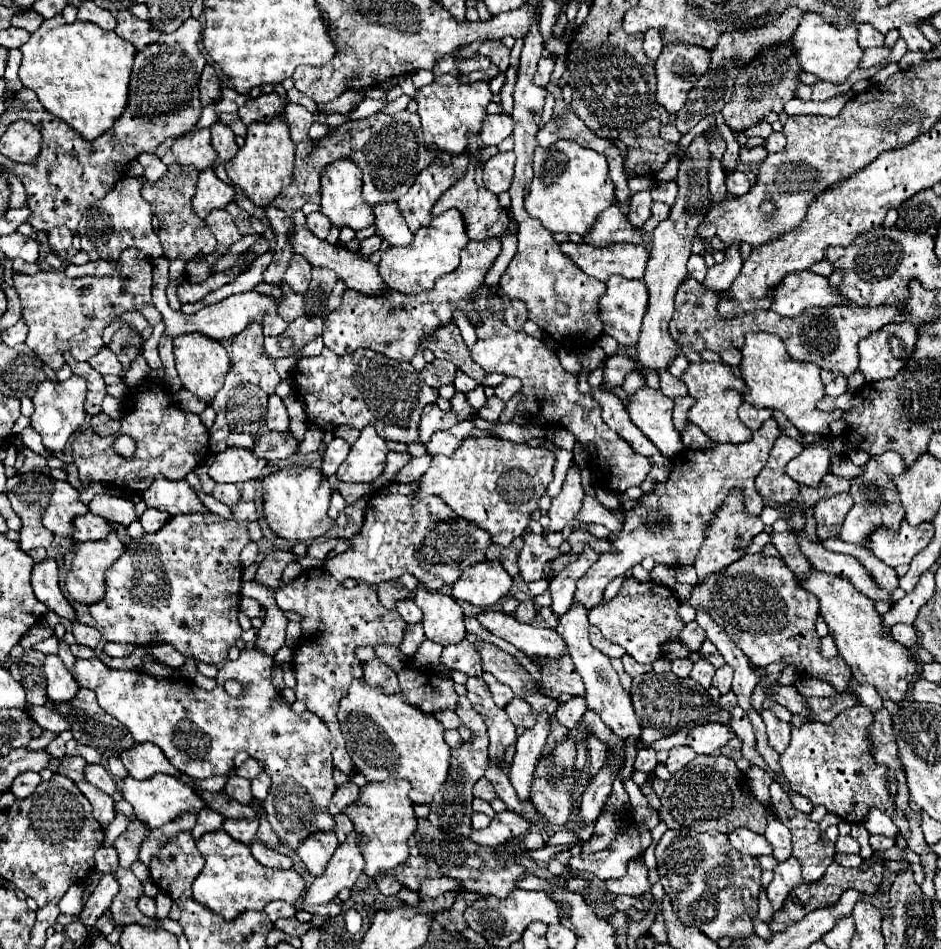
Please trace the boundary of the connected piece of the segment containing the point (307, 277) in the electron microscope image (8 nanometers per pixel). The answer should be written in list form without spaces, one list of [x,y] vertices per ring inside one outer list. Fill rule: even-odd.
[[[295,257],[289,261],[289,267],[281,279],[281,283],[287,283],[289,289],[293,293],[305,293],[307,287],[309,287],[309,281],[311,281],[311,265],[307,261],[303,261],[303,257]]]

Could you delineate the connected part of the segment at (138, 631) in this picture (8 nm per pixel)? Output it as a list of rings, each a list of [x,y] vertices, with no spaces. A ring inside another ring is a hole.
[[[247,481],[241,491],[239,503],[231,507],[231,517],[215,513],[187,513],[175,515],[155,533],[145,533],[139,539],[127,543],[127,551],[107,569],[107,591],[99,603],[89,605],[89,613],[103,629],[107,641],[131,643],[137,647],[149,647],[157,643],[169,643],[185,657],[203,661],[209,665],[221,665],[227,659],[227,649],[241,637],[237,623],[239,613],[239,589],[243,567],[239,561],[241,549],[249,543],[247,523],[257,521],[255,513],[255,487],[257,481]]]

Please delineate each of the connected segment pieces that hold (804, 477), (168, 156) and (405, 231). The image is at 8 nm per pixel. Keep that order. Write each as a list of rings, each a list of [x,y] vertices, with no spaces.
[[[809,445],[799,457],[787,463],[785,473],[797,483],[807,487],[819,487],[821,479],[829,473],[829,449],[823,445]]]
[[[199,129],[195,133],[187,133],[187,135],[181,135],[179,139],[175,139],[175,143],[161,157],[161,161],[165,165],[171,165],[171,163],[193,165],[195,169],[203,171],[213,165],[215,155],[217,153],[211,145],[211,131]]]
[[[385,201],[375,205],[375,227],[377,235],[383,237],[389,245],[409,245],[413,241],[413,233],[403,221],[401,209],[395,201]]]

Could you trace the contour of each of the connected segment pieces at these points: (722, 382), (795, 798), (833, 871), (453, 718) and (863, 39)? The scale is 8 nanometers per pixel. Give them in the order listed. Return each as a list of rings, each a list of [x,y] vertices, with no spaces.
[[[699,361],[699,363],[689,363],[687,371],[681,375],[681,379],[685,381],[685,385],[689,387],[689,395],[695,399],[695,405],[689,409],[689,421],[697,427],[701,427],[701,431],[711,437],[715,443],[743,443],[751,439],[751,431],[741,423],[741,419],[737,417],[737,409],[743,403],[743,381],[731,371],[731,367],[727,367],[725,363],[707,363],[707,361]]]
[[[795,791],[791,793],[791,803],[793,803],[793,807],[795,807],[797,811],[803,811],[803,813],[811,813],[811,809],[814,807],[809,799],[799,797],[799,793],[795,793]]]
[[[877,861],[873,867],[869,867],[869,871],[861,871],[861,869],[847,869],[847,867],[841,867],[839,863],[831,863],[827,867],[827,873],[823,875],[821,881],[817,881],[815,885],[799,885],[791,891],[791,895],[787,897],[785,901],[785,909],[781,909],[779,913],[775,913],[775,917],[771,919],[771,933],[779,933],[783,931],[787,925],[793,925],[797,921],[801,921],[807,913],[815,911],[815,909],[821,909],[821,907],[831,907],[835,905],[841,895],[847,891],[847,889],[855,889],[855,891],[861,891],[865,895],[877,895],[879,893],[879,887],[881,887],[881,877],[883,877],[883,861]]]
[[[451,709],[439,711],[435,717],[443,723],[443,727],[445,727],[445,729],[457,729],[457,727],[461,725],[461,719],[459,719],[459,717],[455,715],[455,711],[451,711]]]
[[[859,25],[859,47],[869,49],[869,47],[881,47],[883,45],[883,35],[871,27],[871,25]]]

